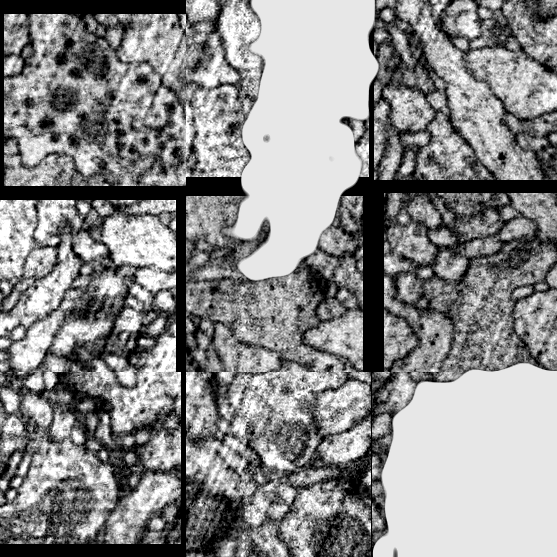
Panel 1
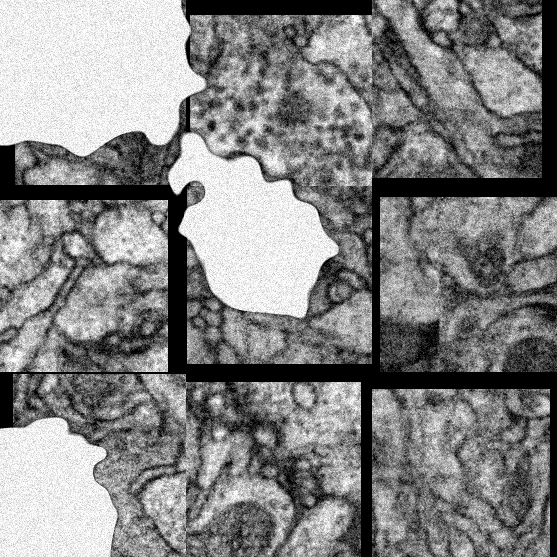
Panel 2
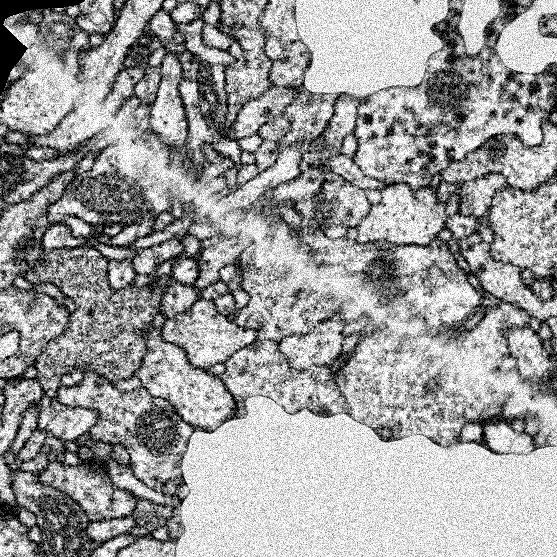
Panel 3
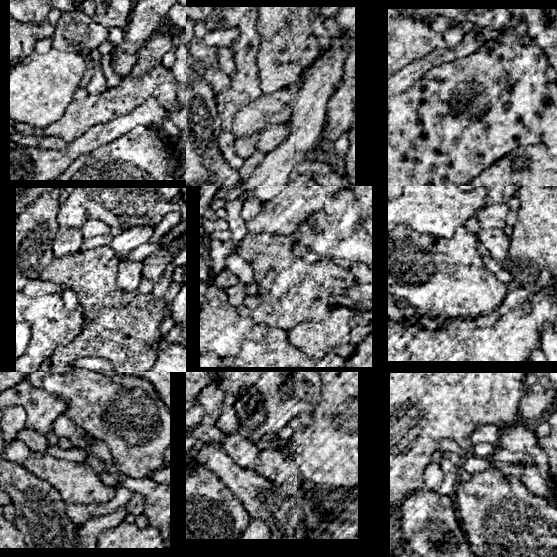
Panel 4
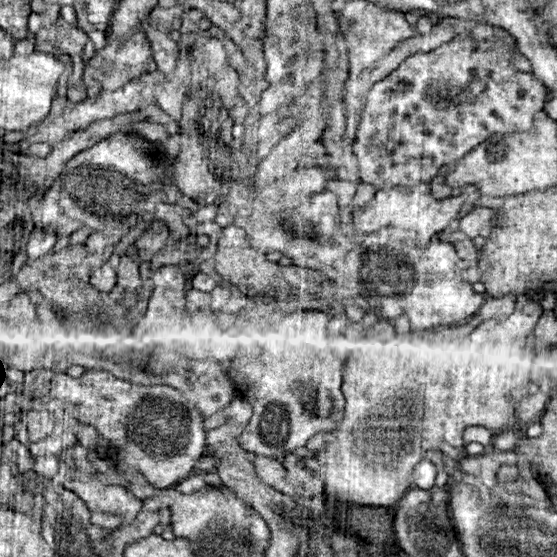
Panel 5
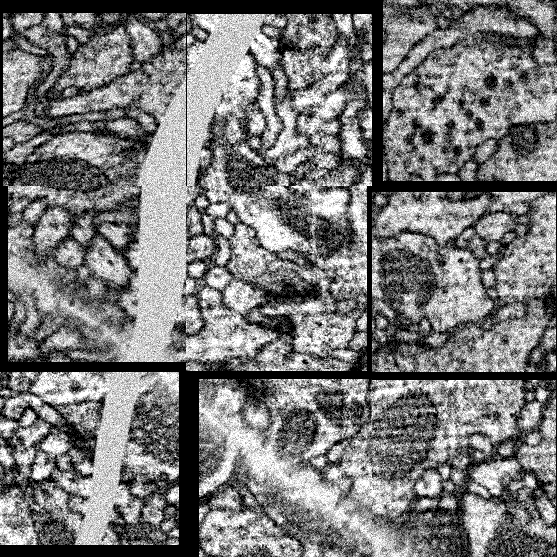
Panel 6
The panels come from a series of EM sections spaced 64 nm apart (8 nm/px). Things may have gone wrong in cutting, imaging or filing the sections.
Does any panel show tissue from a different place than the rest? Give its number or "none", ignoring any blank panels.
none

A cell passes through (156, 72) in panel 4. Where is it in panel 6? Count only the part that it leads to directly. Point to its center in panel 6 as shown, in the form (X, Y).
(178, 76)

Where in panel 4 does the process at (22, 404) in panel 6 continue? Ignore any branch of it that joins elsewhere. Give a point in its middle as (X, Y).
(14, 419)

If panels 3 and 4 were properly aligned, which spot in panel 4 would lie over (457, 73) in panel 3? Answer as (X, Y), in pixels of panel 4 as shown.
(479, 86)

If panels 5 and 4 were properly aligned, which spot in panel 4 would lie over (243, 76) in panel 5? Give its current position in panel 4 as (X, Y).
(236, 83)

